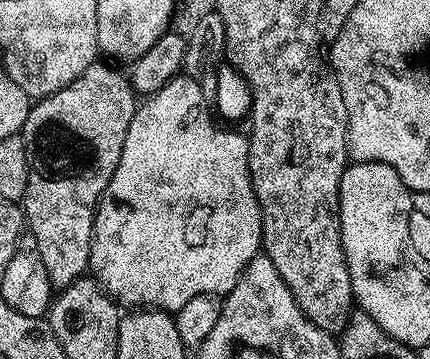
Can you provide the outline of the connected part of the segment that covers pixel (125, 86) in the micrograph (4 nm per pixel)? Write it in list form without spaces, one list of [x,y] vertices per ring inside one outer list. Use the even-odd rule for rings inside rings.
[[[90,65],[68,87],[56,91],[51,97],[35,100],[20,134],[31,164],[26,194],[22,196],[20,205],[29,232],[31,229],[38,233],[38,254],[40,259],[44,259],[51,286],[58,291],[68,288],[85,274],[82,272],[87,272],[94,238],[94,216],[98,214],[101,195],[120,163],[120,151],[124,151],[124,135],[128,135],[128,127],[134,118],[136,90],[131,78],[113,69],[118,67],[110,65]]]

